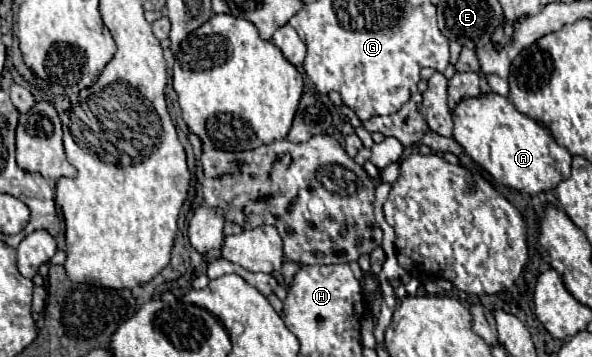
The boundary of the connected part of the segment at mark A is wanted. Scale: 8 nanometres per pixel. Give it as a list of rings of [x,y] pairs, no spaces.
[[[486,92],[476,98],[464,98],[452,110],[452,120],[452,138],[476,164],[486,168],[492,178],[504,186],[540,194],[554,190],[558,182],[570,174],[570,152],[554,140],[542,122],[518,112],[506,96]]]

